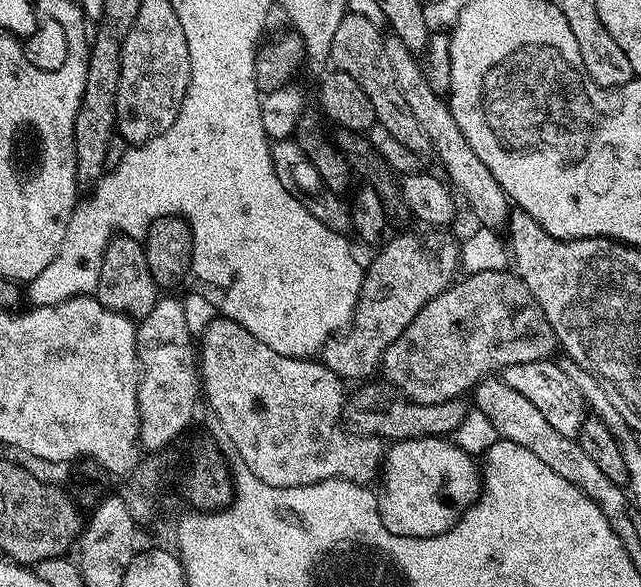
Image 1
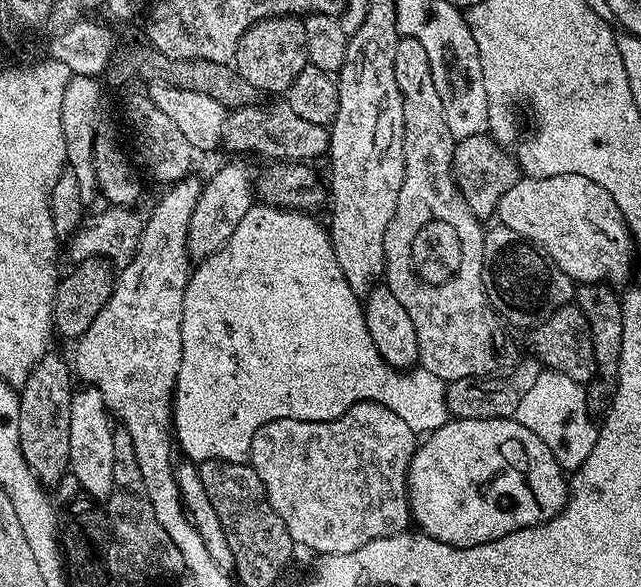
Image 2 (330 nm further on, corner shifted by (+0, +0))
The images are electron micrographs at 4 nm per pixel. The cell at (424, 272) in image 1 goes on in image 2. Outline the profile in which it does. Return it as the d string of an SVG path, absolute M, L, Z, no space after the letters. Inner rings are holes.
M488 134L456 141L456 149L452 155L452 177L466 206L477 218L485 218L484 216L488 215L491 217L502 194L506 194L510 186L514 186L522 179L520 165L517 164L515 155L504 148L507 147L501 141L492 139Z

